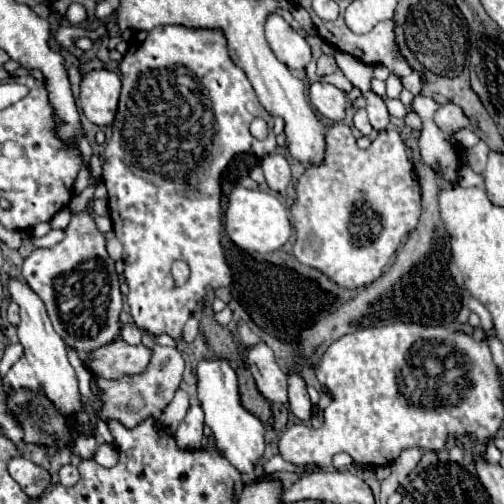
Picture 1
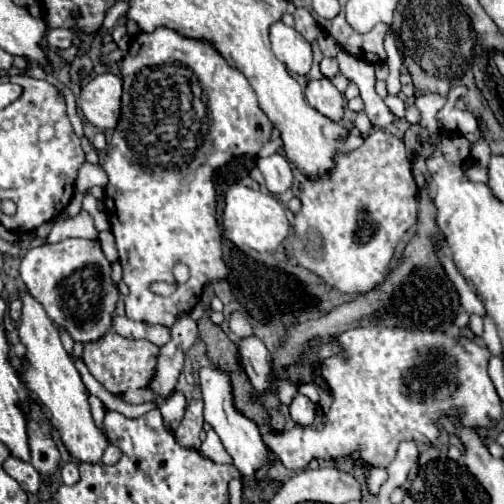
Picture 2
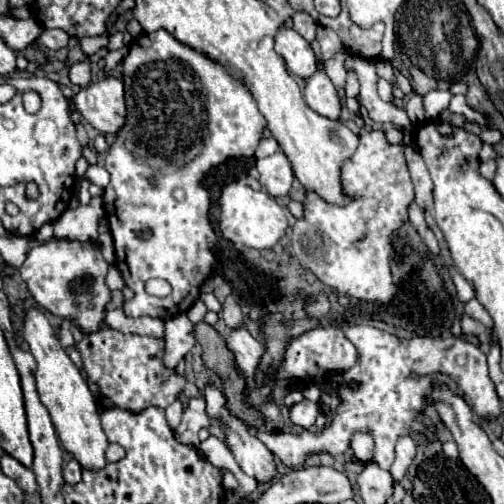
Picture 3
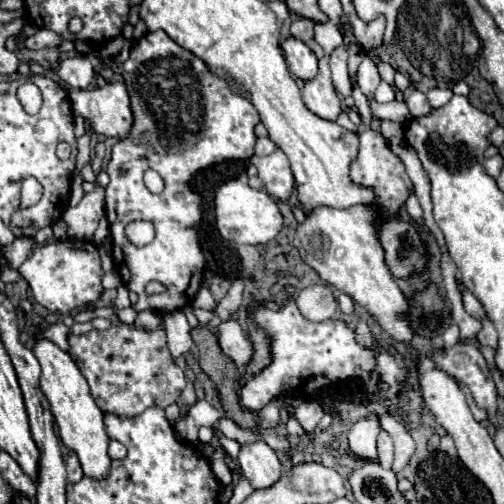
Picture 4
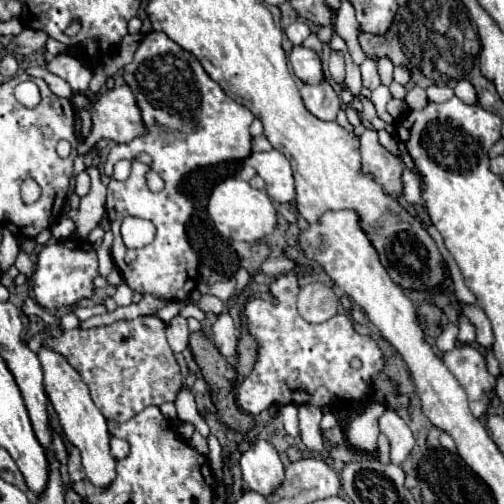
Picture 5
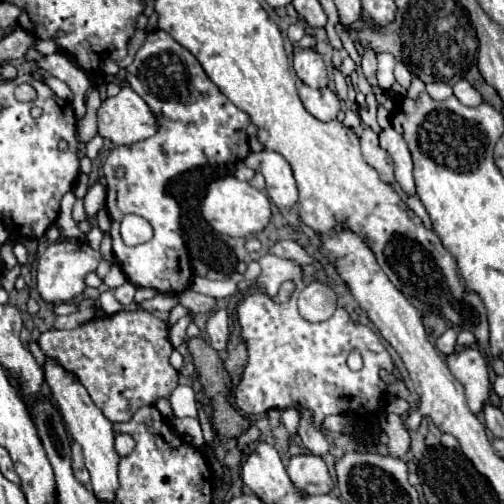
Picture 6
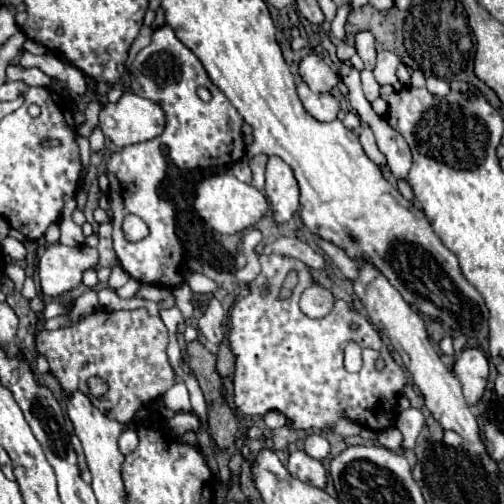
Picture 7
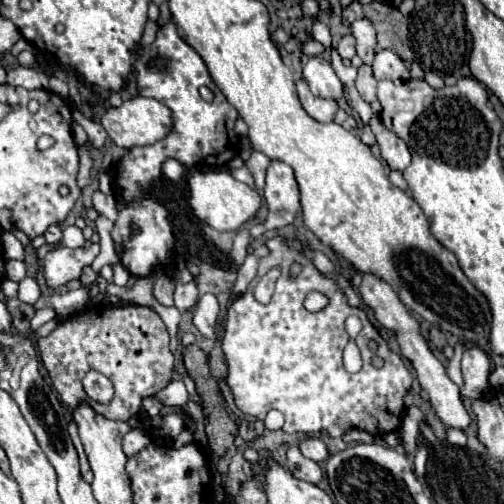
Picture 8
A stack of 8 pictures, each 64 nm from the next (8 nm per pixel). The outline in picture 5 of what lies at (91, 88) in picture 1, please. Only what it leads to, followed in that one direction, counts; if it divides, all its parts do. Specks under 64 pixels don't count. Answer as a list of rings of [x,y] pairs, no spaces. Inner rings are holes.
[[[124,84],[124,86],[116,86],[116,88],[110,88],[106,90],[104,94],[96,96],[96,98],[90,98],[88,94],[74,94],[72,96],[72,104],[76,108],[86,108],[92,116],[92,134],[90,138],[77,146],[77,156],[74,159],[73,175],[70,180],[70,188],[68,196],[74,192],[75,180],[79,173],[85,170],[84,159],[86,154],[93,146],[100,140],[100,138],[106,138],[106,140],[114,140],[114,142],[130,142],[134,140],[136,136],[142,136],[146,134],[146,126],[140,118],[140,108],[136,106],[136,100],[134,100],[134,94],[132,90]]]

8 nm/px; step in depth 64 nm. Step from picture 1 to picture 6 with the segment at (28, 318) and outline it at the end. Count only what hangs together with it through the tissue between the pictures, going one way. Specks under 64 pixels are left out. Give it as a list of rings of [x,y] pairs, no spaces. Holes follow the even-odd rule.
[[[48,356],[44,362],[44,378],[52,390],[52,400],[54,400],[56,408],[60,410],[70,436],[74,438],[74,442],[78,442],[82,446],[84,464],[86,464],[86,470],[90,472],[94,494],[98,496],[98,500],[112,502],[114,494],[118,490],[118,462],[120,462],[120,456],[114,450],[112,422],[100,412],[100,408],[96,408],[96,404],[88,396],[88,390],[76,380],[76,376],[72,376],[72,372],[64,370],[56,360],[52,360]]]

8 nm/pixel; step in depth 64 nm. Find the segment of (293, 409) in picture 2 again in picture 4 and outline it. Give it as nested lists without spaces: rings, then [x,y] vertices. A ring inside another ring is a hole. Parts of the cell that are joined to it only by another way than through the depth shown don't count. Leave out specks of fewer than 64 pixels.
[[[304,400],[298,408],[294,408],[292,416],[300,422],[300,426],[308,434],[312,434],[316,430],[316,426],[318,426],[320,418],[324,416],[324,410],[322,410],[322,406],[316,400]]]

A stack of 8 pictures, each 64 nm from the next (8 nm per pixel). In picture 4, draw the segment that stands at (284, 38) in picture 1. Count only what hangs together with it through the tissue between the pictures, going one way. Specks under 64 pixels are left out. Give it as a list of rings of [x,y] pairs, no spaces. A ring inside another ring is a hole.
[[[288,36],[286,40],[280,42],[280,48],[284,52],[284,58],[288,56],[286,64],[294,76],[298,76],[300,80],[312,80],[316,76],[318,60],[302,40]]]

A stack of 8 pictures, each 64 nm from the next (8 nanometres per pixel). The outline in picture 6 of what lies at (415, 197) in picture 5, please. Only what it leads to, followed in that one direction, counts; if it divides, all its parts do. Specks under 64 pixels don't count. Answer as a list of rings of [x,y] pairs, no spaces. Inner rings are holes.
[[[386,128],[380,134],[380,146],[392,156],[396,166],[396,182],[402,186],[406,196],[416,196],[416,184],[412,176],[412,158],[406,142],[394,128]]]

